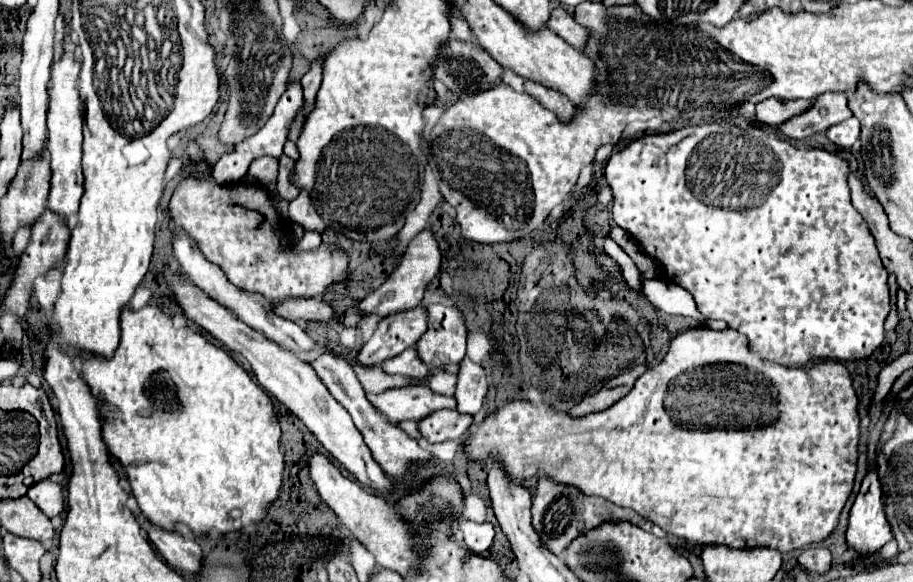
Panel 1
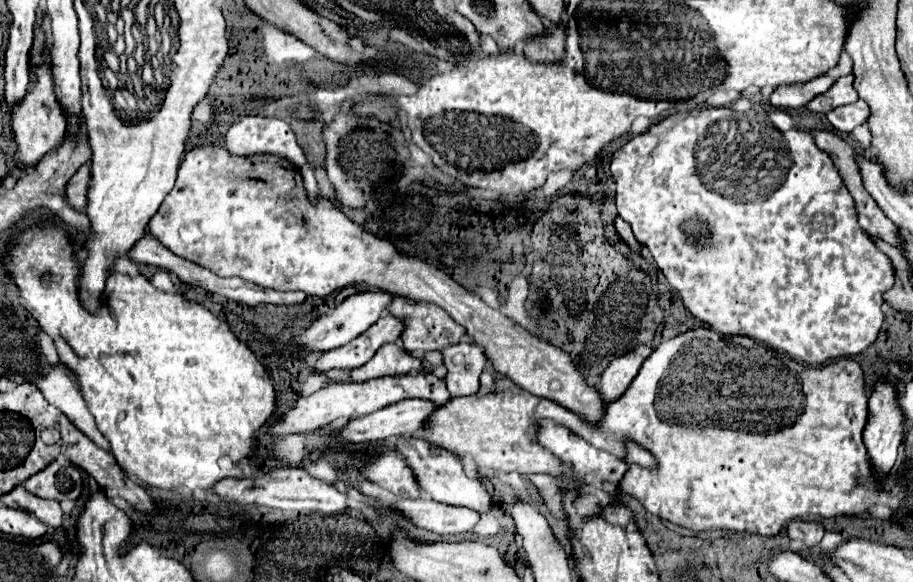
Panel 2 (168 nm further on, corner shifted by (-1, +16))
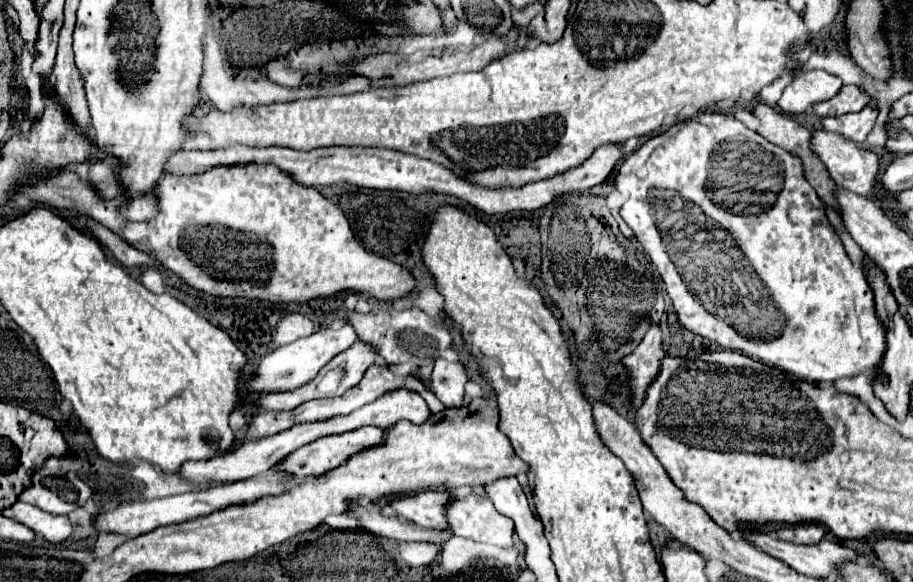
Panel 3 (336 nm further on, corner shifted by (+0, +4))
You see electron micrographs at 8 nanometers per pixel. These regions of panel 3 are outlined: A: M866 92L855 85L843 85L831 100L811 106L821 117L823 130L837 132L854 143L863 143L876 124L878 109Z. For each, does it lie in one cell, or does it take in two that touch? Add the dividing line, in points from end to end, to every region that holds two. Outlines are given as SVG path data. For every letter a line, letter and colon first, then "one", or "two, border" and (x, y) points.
A: two, border (871, 104), (857, 111), (840, 115), (826, 115), (822, 118)

